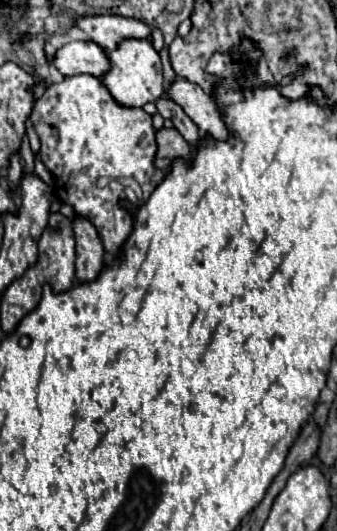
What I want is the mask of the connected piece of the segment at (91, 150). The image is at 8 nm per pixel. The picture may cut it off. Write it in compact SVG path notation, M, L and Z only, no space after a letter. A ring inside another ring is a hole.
M77 75L65 77L61 83L53 83L45 89L43 97L35 101L31 123L41 141L41 161L55 177L59 199L97 227L105 251L115 257L133 229L133 219L119 207L119 199L129 199L139 205L129 181L141 185L143 197L149 197L155 185L165 177L165 173L153 165L157 143L151 115L143 109L117 105L101 77ZM101 177L109 179L105 187L97 185Z

